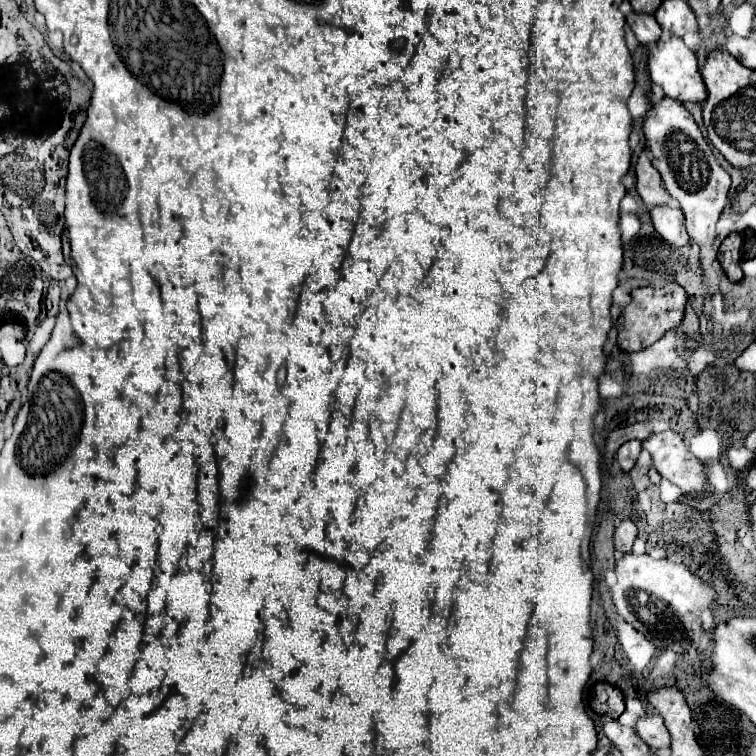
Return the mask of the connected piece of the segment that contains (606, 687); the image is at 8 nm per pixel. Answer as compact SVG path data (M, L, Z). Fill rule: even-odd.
M597 682L589 696L589 706L599 716L611 716L619 718L625 710L623 692L617 686L611 686L607 682Z

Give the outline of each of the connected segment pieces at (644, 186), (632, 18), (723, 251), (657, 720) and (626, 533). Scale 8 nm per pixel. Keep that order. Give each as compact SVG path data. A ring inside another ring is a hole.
M645 152L637 160L635 174L637 174L637 192L643 198L643 202L645 202L647 208L671 202L671 196L669 196L669 192L663 186L661 174L653 168L653 164L649 162L649 158L647 158Z
M629 12L629 14L627 14L627 24L629 24L631 30L635 32L637 40L641 40L641 44L645 44L645 46L659 42L661 32L663 32L663 30L659 28L655 16L649 16L649 14Z
M731 234L721 242L721 248L719 248L719 262L721 262L725 274L731 282L743 280L743 272L741 272L741 266L739 266L741 244L743 244L743 238L739 234Z
M647 712L643 718L637 722L637 732L639 736L653 748L653 750L663 750L669 748L671 734L663 724L663 718L655 712Z
M623 520L619 524L619 528L615 530L615 548L621 554L627 554L627 552L631 552L635 538L637 538L637 526L631 520Z

